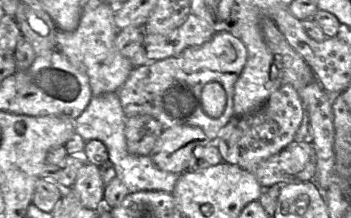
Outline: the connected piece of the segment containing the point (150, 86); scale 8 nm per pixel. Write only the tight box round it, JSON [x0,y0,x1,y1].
[116,32,247,143]

